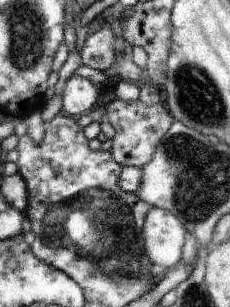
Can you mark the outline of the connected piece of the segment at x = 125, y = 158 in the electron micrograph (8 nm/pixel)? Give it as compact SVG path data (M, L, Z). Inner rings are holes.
M115 99L103 106L103 109L115 131L110 153L123 167L134 166L142 169L150 163L155 149L162 143L163 137L170 131L175 120L163 101L149 106L140 99L130 103Z

